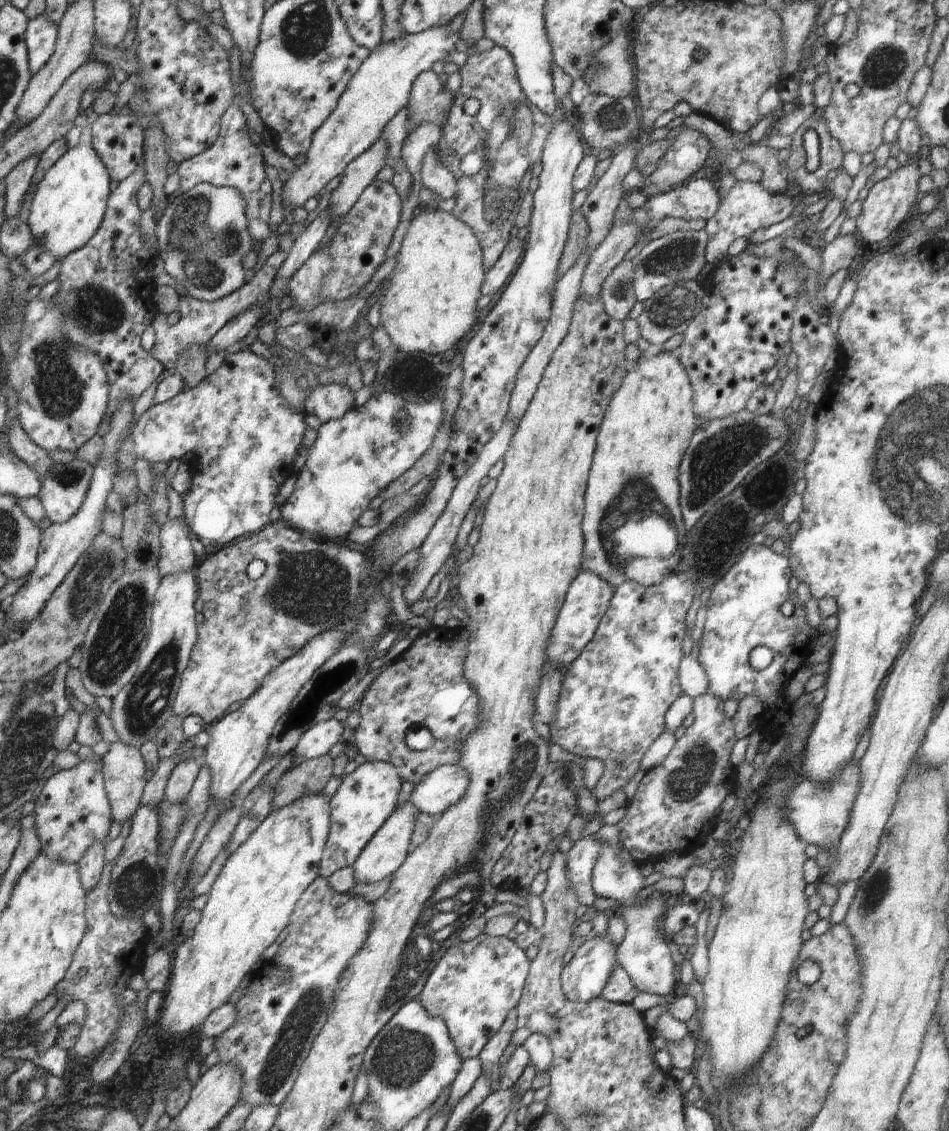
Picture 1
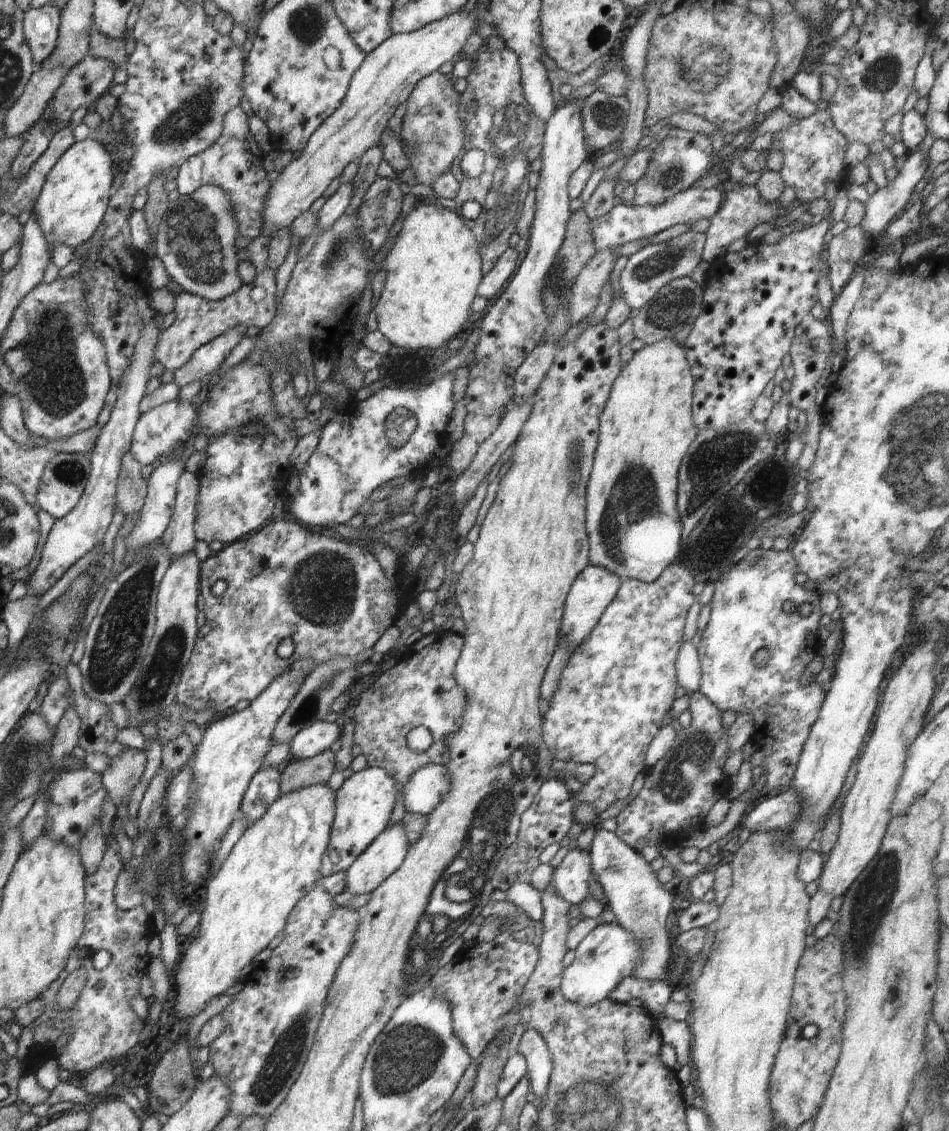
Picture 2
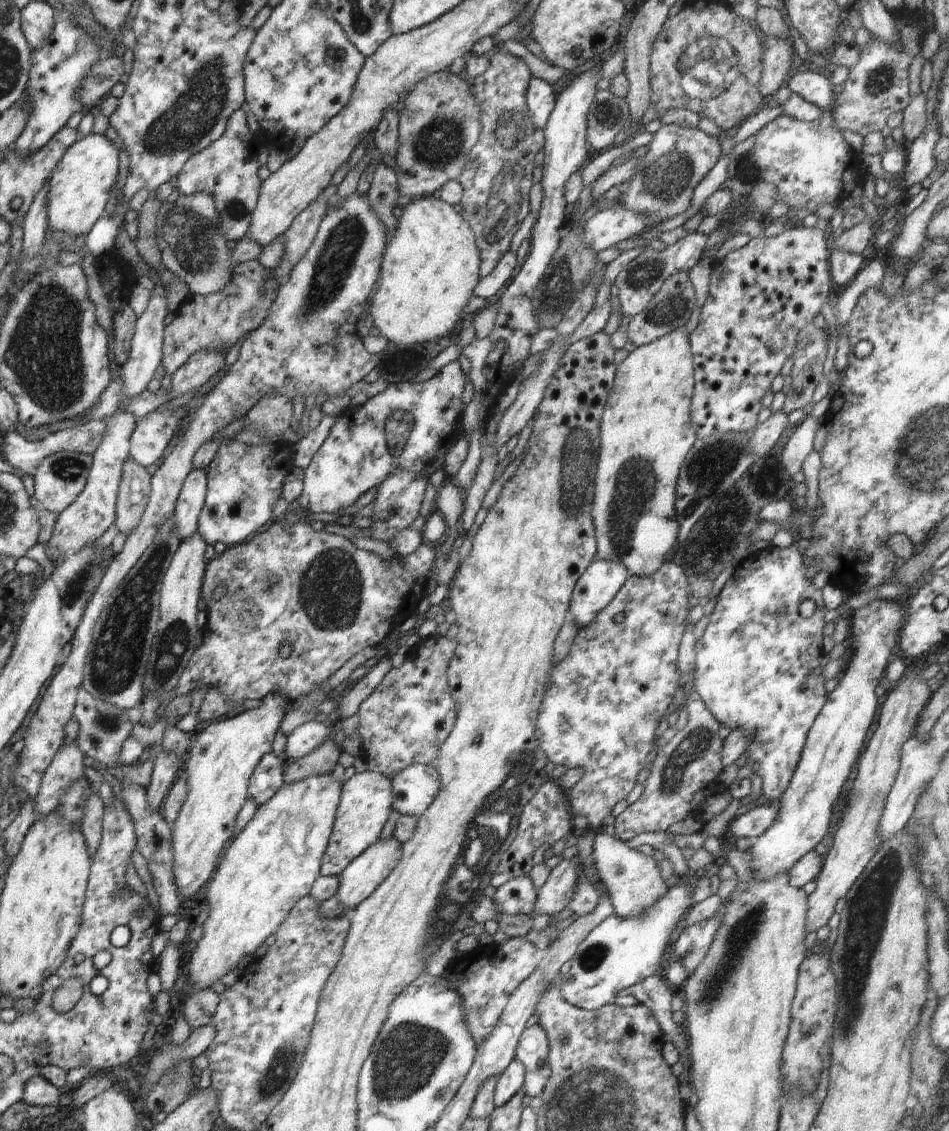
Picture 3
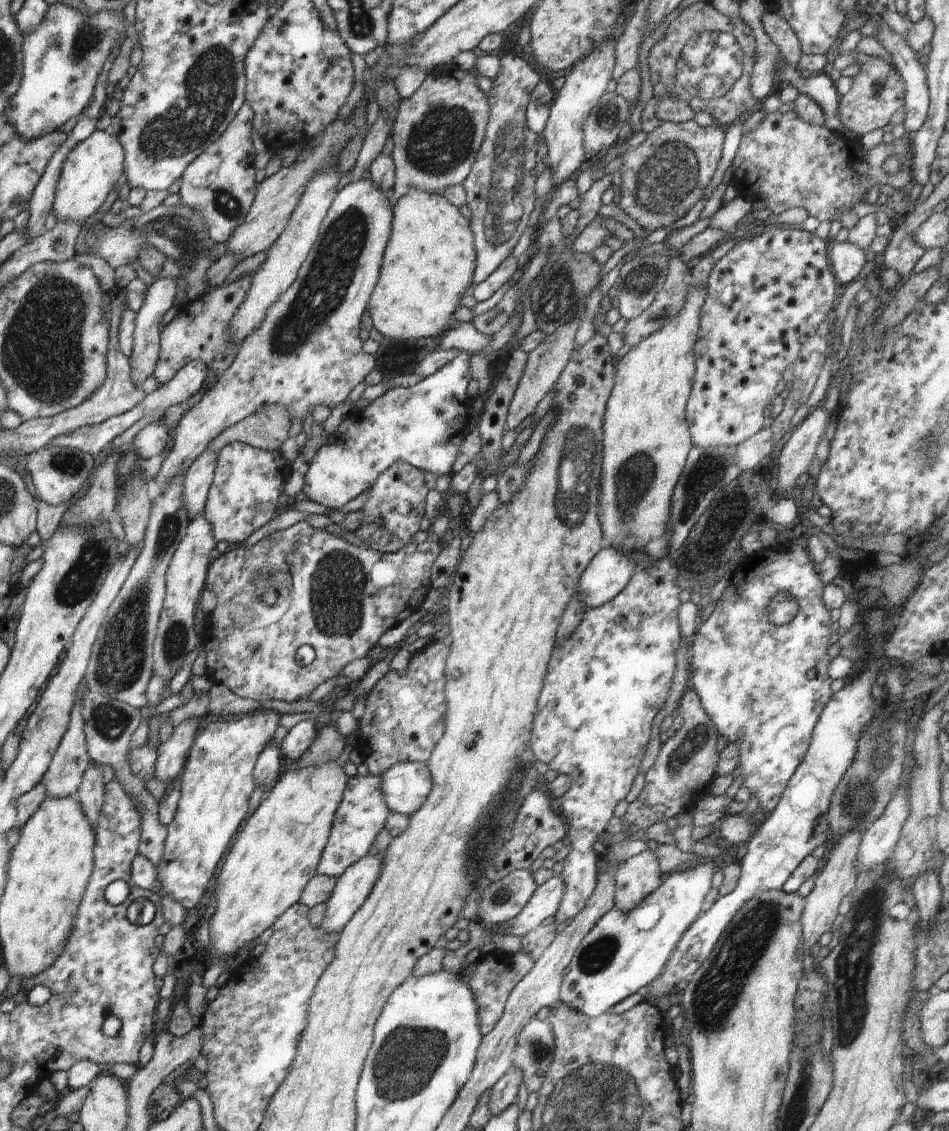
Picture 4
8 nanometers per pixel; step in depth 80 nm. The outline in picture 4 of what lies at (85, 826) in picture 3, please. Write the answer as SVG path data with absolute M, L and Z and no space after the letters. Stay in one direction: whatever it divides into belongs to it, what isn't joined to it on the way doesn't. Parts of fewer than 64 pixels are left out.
M95 761L91 762L82 776L78 791L75 793L82 810L84 810L84 816L88 816L88 820L92 822L94 829L96 829L96 822L98 822L98 814L102 810L105 788L103 770L100 766Z

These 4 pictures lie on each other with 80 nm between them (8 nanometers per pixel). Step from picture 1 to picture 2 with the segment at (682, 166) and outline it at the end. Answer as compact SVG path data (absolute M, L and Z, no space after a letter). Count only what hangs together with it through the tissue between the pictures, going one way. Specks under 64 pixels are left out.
M672 127L664 142L653 150L644 176L635 182L636 195L633 201L638 206L655 205L667 201L675 193L690 188L700 176L716 165L715 154L712 140L708 136Z

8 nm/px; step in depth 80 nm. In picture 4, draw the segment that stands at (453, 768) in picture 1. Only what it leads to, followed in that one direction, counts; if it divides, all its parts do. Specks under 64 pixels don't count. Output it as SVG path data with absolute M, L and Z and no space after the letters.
M407 761L406 763L399 763L388 770L384 770L379 775L382 782L382 791L384 794L384 804L388 806L388 810L391 813L399 813L410 817L422 804L426 796L430 794L432 790L432 778L426 763L416 763L413 761Z

